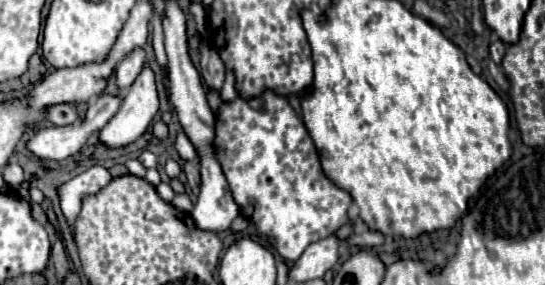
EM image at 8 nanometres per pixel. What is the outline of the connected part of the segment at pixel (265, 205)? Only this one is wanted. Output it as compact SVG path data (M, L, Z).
M271 90L263 94L263 102L263 110L251 108L249 102L241 96L237 96L237 100L231 104L221 104L221 112L215 120L215 148L233 198L241 206L243 216L253 220L259 232L267 234L275 242L277 252L287 262L295 262L309 244L331 236L339 226L347 222L351 196L345 190L337 188L327 176L323 176L315 144L303 120L289 106L289 102L283 96L273 94Z

